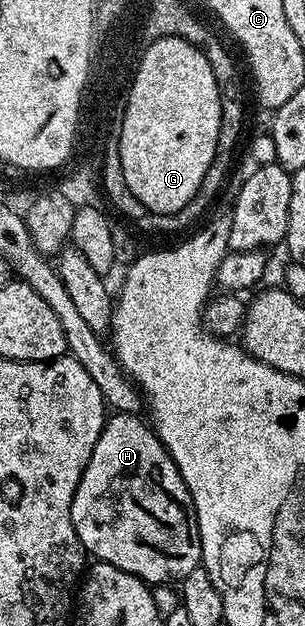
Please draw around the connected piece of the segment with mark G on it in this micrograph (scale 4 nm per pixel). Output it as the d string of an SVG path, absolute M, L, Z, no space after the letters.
M171 36L152 42L143 52L130 81L119 150L125 186L144 204L147 212L173 214L199 193L201 182L205 182L205 170L209 170L217 154L220 130L219 83L202 47Z

